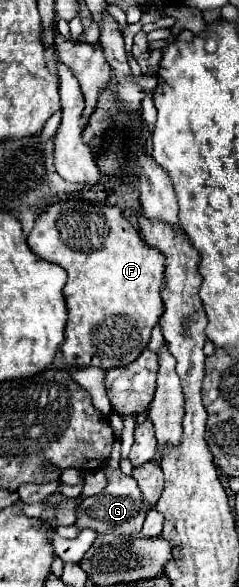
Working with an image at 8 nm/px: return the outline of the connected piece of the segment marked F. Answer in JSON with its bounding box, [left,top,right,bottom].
[27,199,163,369]

